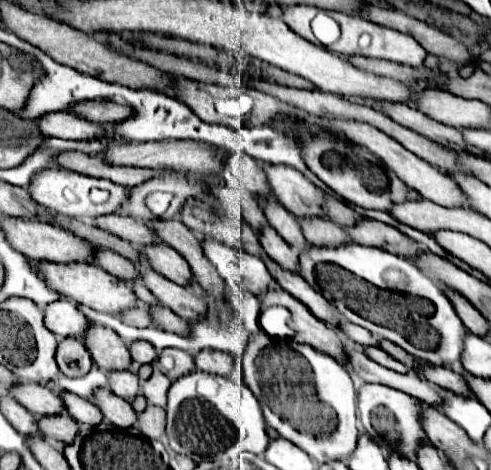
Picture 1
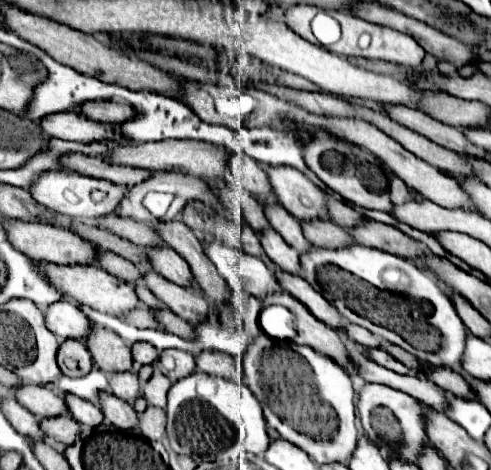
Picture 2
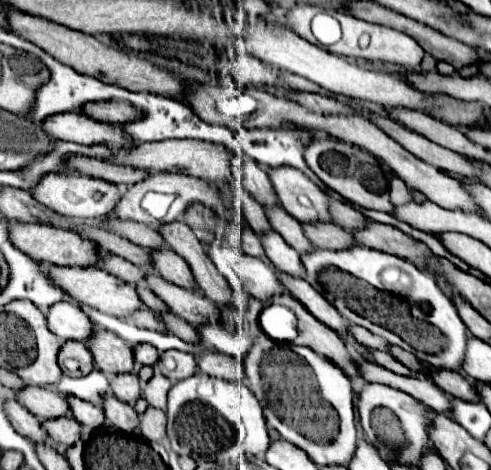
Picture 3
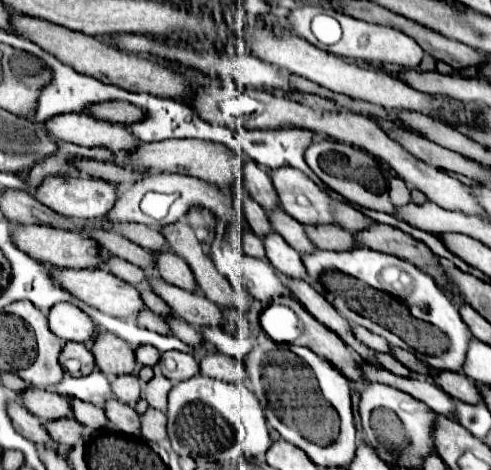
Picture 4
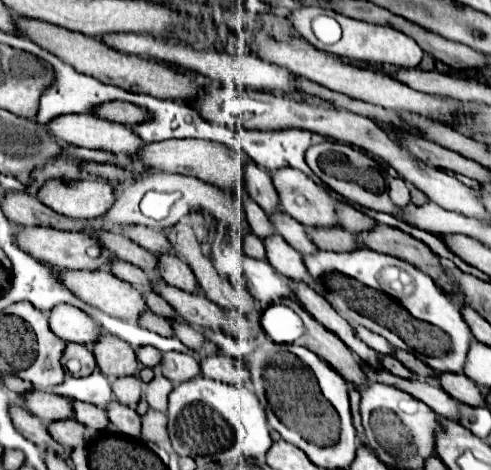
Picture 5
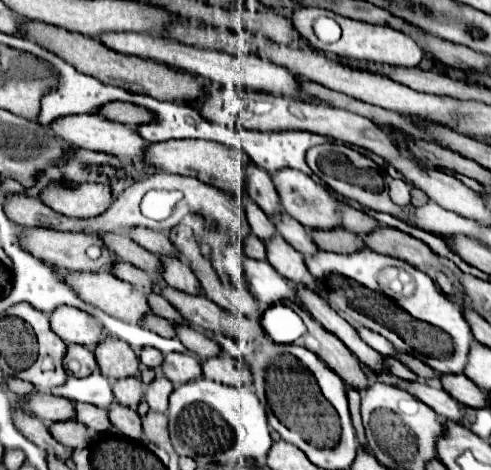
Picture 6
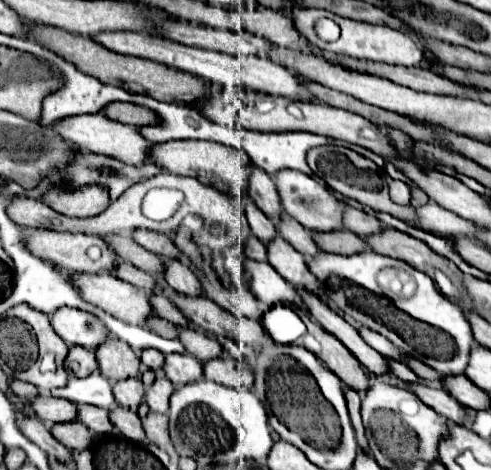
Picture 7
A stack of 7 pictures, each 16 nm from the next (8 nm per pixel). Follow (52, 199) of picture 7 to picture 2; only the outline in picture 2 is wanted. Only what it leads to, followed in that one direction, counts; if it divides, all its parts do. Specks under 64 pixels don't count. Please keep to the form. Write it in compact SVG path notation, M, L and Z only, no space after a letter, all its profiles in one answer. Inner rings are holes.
M52 170L52 172L40 174L38 182L30 188L30 194L36 202L50 208L52 212L72 216L72 218L100 218L100 216L108 216L112 210L116 210L116 204L122 200L124 188L118 184L112 184L108 180L96 180L90 176L82 176L82 174L66 172L66 170ZM94 190L106 192L106 198L102 202L94 202L92 200Z

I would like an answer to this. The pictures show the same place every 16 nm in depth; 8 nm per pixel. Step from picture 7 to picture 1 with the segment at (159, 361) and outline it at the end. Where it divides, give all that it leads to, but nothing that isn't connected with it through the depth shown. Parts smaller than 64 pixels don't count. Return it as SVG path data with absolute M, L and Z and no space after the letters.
M142 340L134 342L130 346L130 352L132 352L132 360L136 364L152 364L156 360L156 356L158 356L156 348L152 344L148 344L148 342L142 342Z

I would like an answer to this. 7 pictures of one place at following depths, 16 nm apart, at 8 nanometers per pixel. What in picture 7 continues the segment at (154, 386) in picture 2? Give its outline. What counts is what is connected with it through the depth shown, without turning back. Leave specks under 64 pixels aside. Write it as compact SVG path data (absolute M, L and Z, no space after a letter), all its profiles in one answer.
M156 372L154 384L146 390L146 404L152 412L168 414L168 400L174 394L174 390L174 384L162 372Z

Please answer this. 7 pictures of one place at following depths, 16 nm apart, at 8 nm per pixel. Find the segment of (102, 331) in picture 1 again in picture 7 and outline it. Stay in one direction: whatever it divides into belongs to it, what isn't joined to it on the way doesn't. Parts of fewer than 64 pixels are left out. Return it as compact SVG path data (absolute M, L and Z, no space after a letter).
M108 338L108 344L100 344L96 348L96 360L102 376L108 380L124 380L140 376L140 358L134 350L114 338Z

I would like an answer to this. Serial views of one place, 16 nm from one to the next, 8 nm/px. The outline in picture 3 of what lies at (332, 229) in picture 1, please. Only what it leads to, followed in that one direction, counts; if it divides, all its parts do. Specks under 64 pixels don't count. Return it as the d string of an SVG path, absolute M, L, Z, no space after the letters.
M304 224L304 234L316 248L346 250L354 246L354 236L336 224Z

